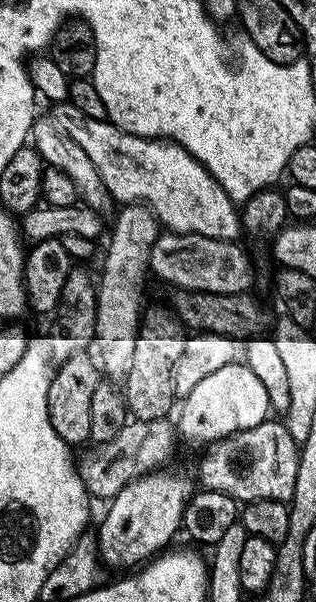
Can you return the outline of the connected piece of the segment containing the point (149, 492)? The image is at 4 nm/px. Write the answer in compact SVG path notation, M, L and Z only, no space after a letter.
M170 471L149 473L128 483L124 491L109 498L107 505L110 506L102 517L102 526L96 529L98 555L102 558L103 566L122 569L118 571L129 570L139 563L149 562L171 544L169 541L174 536L179 536L184 507L190 498L192 486L188 478L166 472Z

